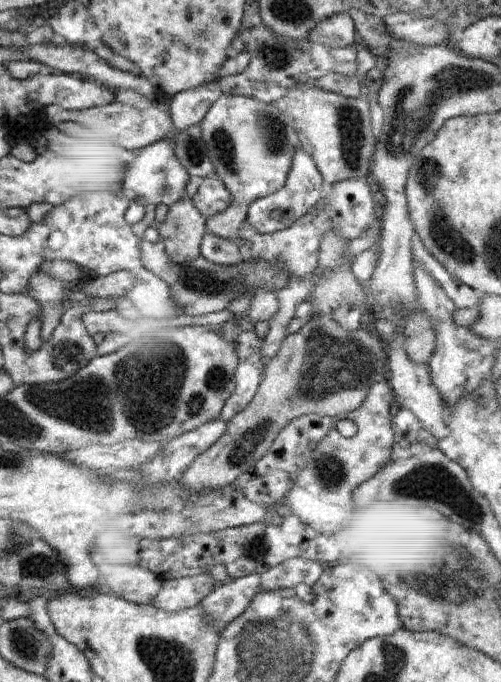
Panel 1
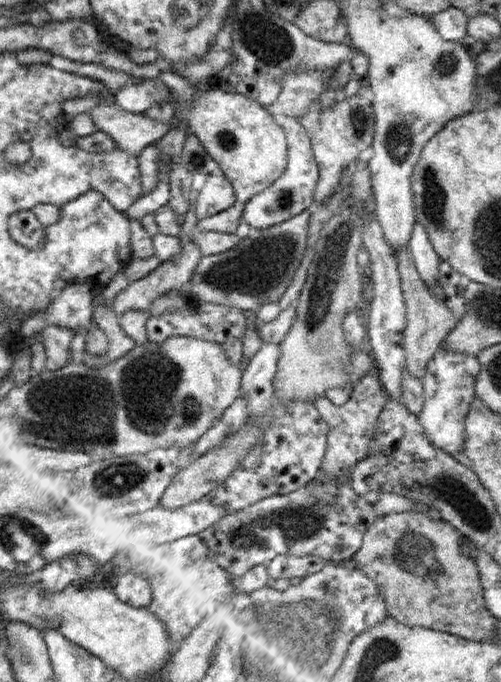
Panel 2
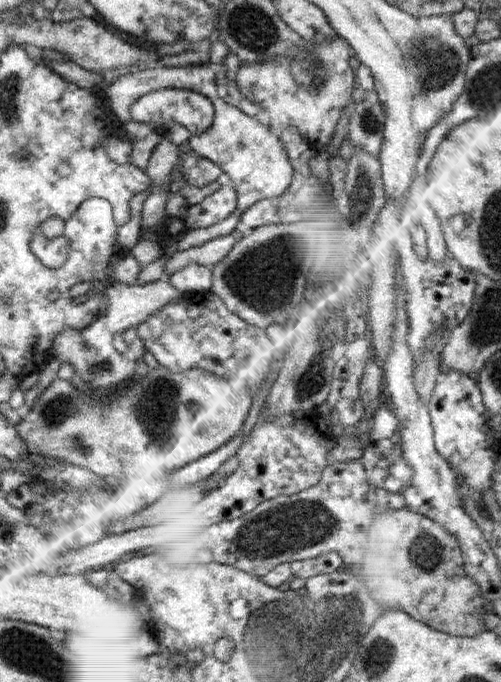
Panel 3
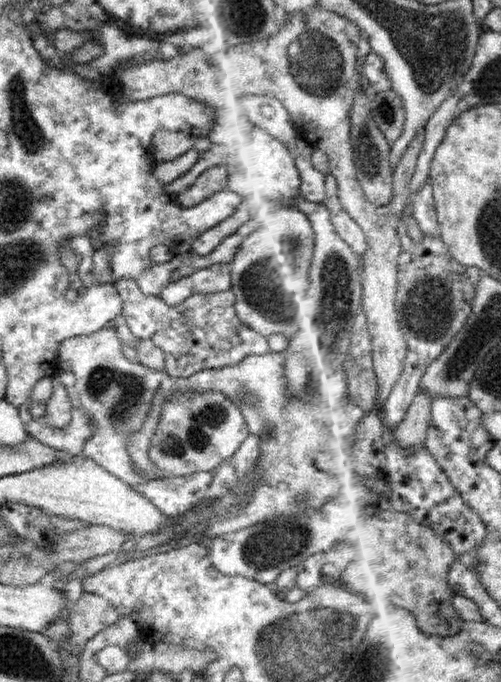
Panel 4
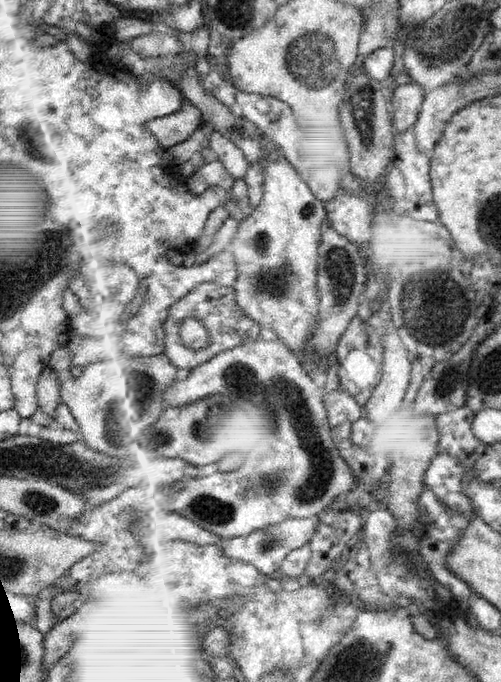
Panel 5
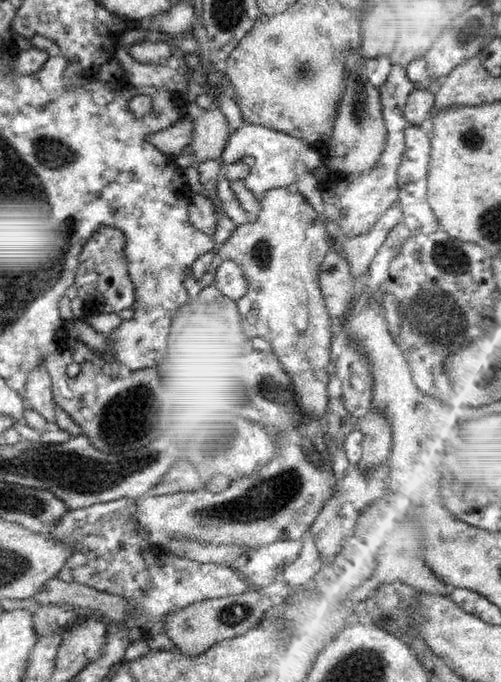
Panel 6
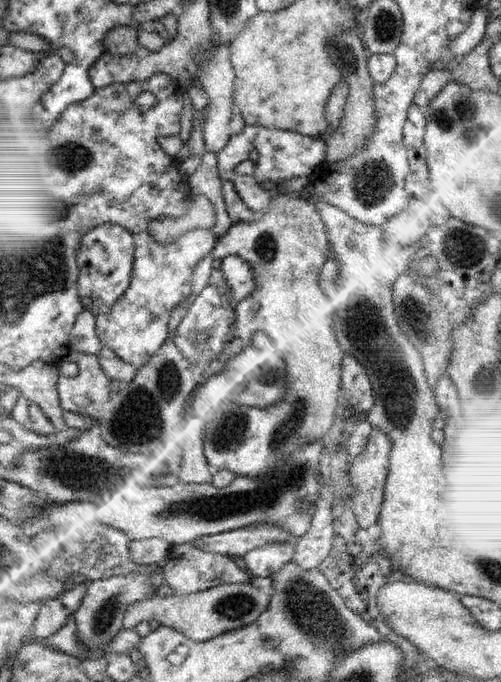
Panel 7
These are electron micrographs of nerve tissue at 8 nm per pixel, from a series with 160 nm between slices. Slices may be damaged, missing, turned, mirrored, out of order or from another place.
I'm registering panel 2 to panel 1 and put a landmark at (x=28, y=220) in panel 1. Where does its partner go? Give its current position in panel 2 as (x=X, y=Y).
(x=24, y=216)

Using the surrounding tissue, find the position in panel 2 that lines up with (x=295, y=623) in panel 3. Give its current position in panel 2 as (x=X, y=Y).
(x=286, y=623)

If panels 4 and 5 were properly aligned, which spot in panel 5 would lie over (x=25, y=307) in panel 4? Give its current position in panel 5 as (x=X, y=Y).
(x=26, y=308)

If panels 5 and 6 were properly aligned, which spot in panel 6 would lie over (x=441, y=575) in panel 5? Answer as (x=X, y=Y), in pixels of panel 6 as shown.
(x=447, y=575)

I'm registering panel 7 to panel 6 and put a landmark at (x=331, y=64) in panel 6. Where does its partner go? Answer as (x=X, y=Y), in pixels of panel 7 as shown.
(x=332, y=61)

